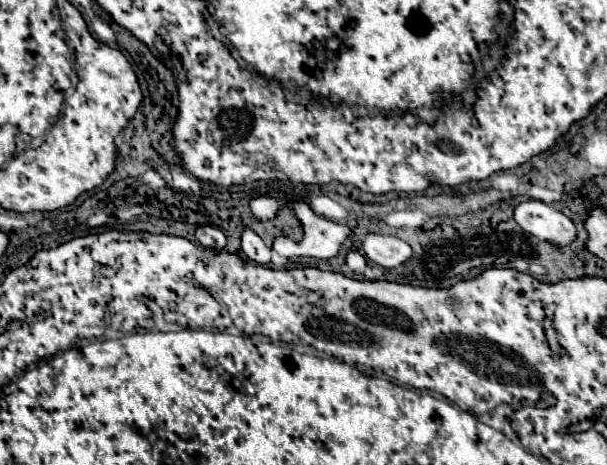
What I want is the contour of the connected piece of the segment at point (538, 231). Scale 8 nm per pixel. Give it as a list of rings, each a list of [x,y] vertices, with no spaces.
[[[524,201],[514,209],[516,223],[530,235],[556,247],[566,247],[576,239],[574,223],[542,201]]]

